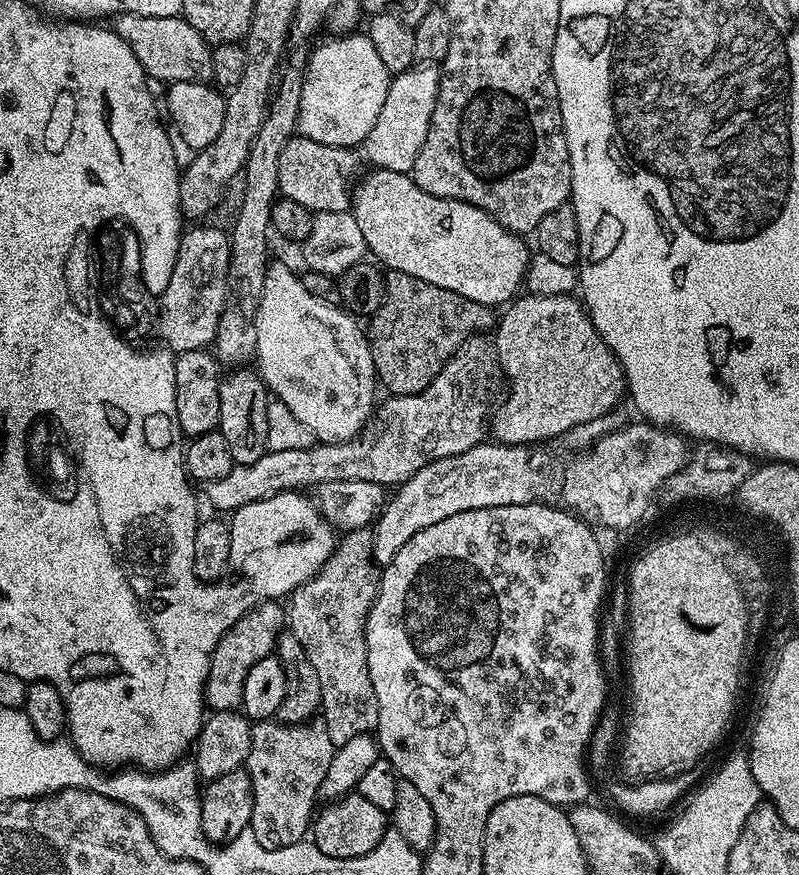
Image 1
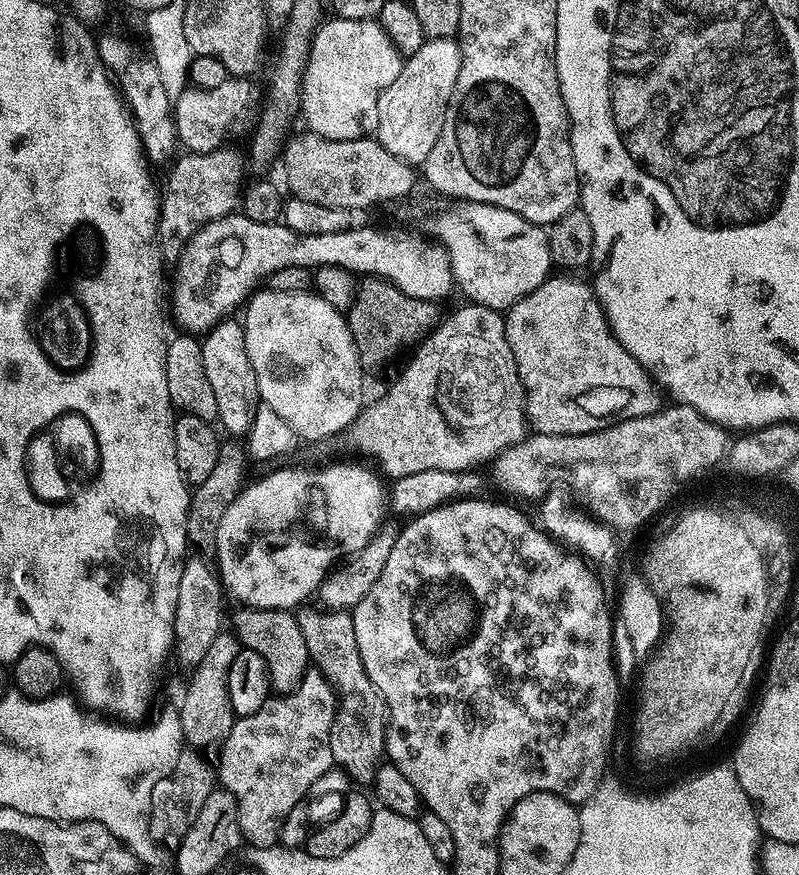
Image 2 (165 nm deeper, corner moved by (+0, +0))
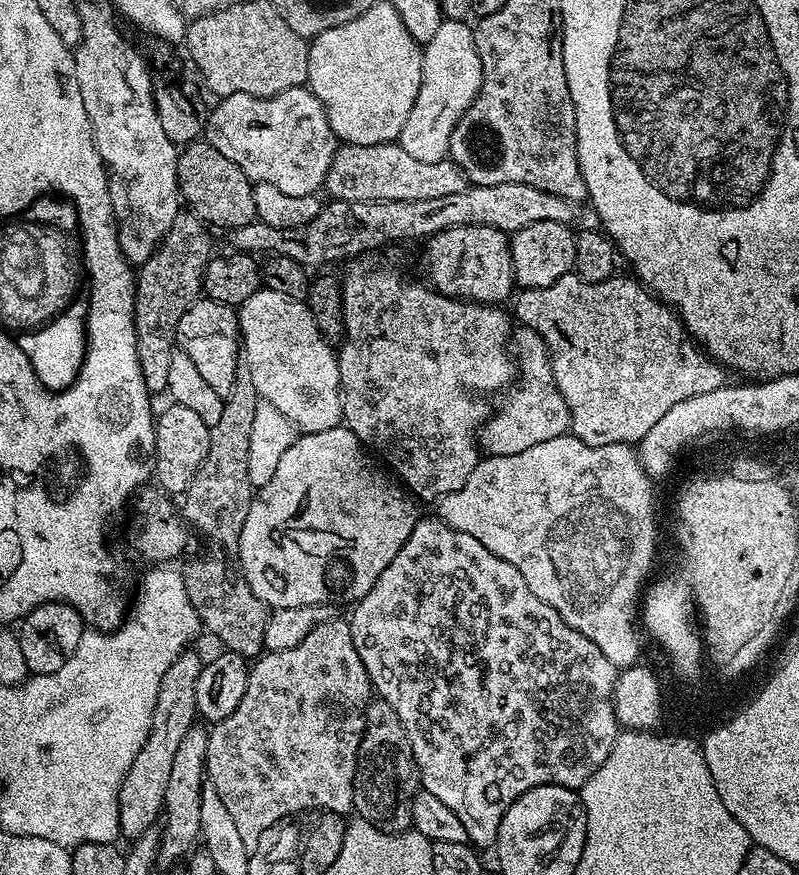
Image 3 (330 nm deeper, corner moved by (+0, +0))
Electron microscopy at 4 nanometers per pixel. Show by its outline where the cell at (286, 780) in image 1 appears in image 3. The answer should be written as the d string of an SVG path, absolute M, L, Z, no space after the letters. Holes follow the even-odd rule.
M333 618L324 620L298 646L290 646L290 650L281 652L265 651L249 667L248 681L246 682L246 694L242 694L242 702L238 702L238 710L230 714L230 718L215 721L208 732L208 767L206 769L207 783L218 790L218 798L226 805L226 811L234 817L234 823L242 843L246 845L249 854L256 851L260 839L265 832L275 829L281 822L292 818L295 812L304 812L307 808L324 808L328 814L348 814L353 811L352 787L354 786L354 774L356 773L356 759L364 733L364 711L368 709L369 700L373 699L374 689L372 681L368 678L366 666L362 666L362 658L358 658L358 650L352 641L352 625L347 619Z

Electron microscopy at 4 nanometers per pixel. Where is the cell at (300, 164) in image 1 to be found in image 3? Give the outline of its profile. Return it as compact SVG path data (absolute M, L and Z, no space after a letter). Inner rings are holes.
M398 142L391 144L361 144L341 143L337 147L334 158L330 162L330 170L326 174L323 187L328 188L328 196L333 200L349 200L350 202L374 202L375 200L421 200L422 198L442 198L442 194L462 194L470 186L470 181L464 171L445 158L434 162L418 162L411 154L406 154Z

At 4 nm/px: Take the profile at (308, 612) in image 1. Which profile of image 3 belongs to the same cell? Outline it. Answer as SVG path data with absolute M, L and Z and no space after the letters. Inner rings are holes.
M373 698L364 711L364 733L356 759L352 787L352 806L359 819L370 822L378 830L399 834L412 828L408 805L418 791L418 769L408 744L406 726L398 718L398 710L390 702Z

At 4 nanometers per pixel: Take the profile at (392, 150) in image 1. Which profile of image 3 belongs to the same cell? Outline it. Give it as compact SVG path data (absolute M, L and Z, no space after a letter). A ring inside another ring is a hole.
M445 19L442 26L438 26L438 34L430 38L428 44L423 45L422 55L422 82L418 90L418 98L414 100L414 106L406 118L406 126L402 126L398 143L406 154L418 158L418 162L438 162L449 155L448 147L452 142L452 135L458 126L458 122L466 114L466 110L476 100L476 95L482 86L482 62L478 58L478 50L474 46L472 28L464 20Z

